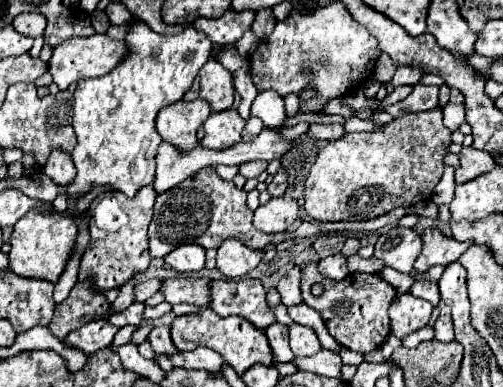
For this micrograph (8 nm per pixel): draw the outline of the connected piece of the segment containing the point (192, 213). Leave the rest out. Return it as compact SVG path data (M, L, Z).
M203 168L185 182L177 184L177 188L171 188L169 192L163 192L155 200L153 208L153 220L149 224L149 254L151 258L165 258L169 252L173 252L181 244L199 244L203 248L219 248L227 238L237 238L249 248L265 248L267 244L279 244L283 240L292 238L309 238L320 234L334 232L368 232L377 231L388 225L396 224L404 215L414 214L414 206L400 207L390 212L366 221L356 222L312 222L303 221L294 232L282 232L265 234L257 232L251 224L253 210L245 204L247 192L243 188L237 188L233 182L221 180L215 174L215 168Z

